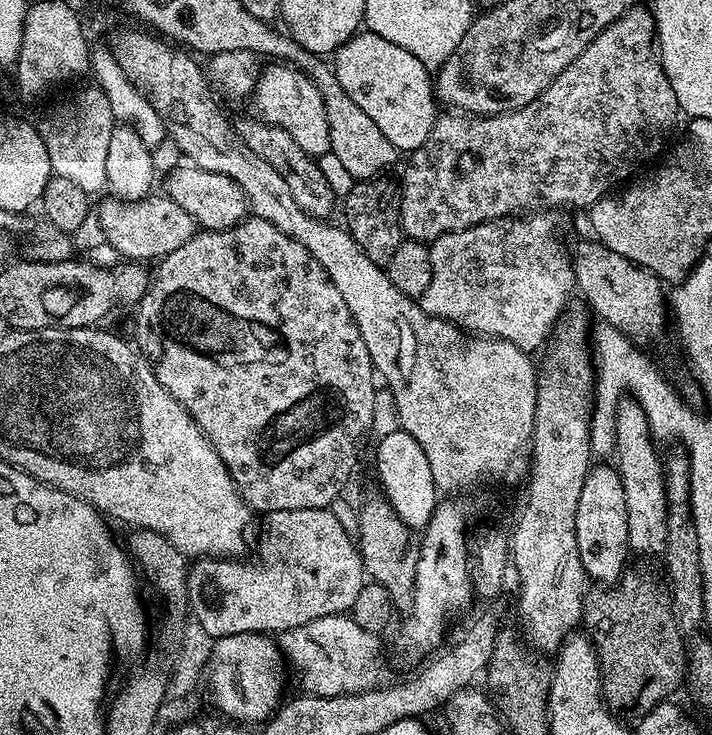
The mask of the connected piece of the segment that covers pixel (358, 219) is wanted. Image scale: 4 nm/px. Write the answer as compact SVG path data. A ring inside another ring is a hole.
M377 178L375 180L362 180L353 183L352 189L348 191L348 195L343 197L342 212L344 208L344 216L348 233L354 238L354 242L358 242L358 246L362 246L362 254L366 254L366 258L370 258L370 262L374 262L380 268L387 269L388 263L398 250L398 246L406 238L404 227L400 225L400 194L398 191L397 181L384 180L388 178Z

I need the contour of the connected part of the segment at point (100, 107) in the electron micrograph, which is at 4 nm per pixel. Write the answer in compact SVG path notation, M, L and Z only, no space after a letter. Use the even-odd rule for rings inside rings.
M97 86L84 88L72 96L61 108L52 112L45 124L39 125L40 136L44 139L46 154L50 158L53 173L69 182L82 186L89 194L96 194L106 185L106 156L114 129L114 117L106 94Z

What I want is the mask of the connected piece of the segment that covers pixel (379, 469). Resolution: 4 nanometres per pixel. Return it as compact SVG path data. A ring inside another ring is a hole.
M403 430L388 432L376 448L376 476L380 479L379 491L384 499L392 503L392 509L413 530L423 530L430 522L438 503L438 489L434 474L430 474L430 462L422 454L422 446ZM437 496L437 497L436 497Z

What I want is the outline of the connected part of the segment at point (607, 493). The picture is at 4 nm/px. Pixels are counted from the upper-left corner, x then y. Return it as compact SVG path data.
M593 467L589 471L586 482L582 486L582 495L578 497L578 522L576 523L578 534L578 554L582 558L584 575L589 581L597 580L597 585L611 586L624 575L630 549L628 546L628 527L626 526L626 494L622 490L620 473L615 467Z

